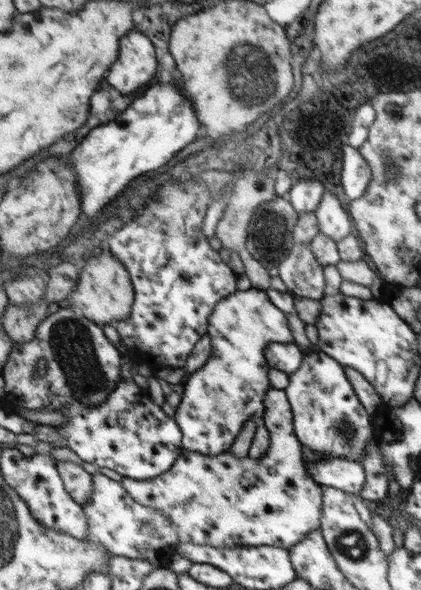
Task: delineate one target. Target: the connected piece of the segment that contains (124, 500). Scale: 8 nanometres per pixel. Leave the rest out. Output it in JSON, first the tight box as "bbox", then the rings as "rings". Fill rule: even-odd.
{"bbox":[82,472,179,568],"rings":[[[99,472],[90,476],[90,500],[82,505],[88,526],[84,539],[102,545],[111,556],[142,559],[157,568],[167,565],[174,556],[174,545],[179,542],[178,531],[172,521],[152,507],[137,503],[121,482],[113,481]]]}

